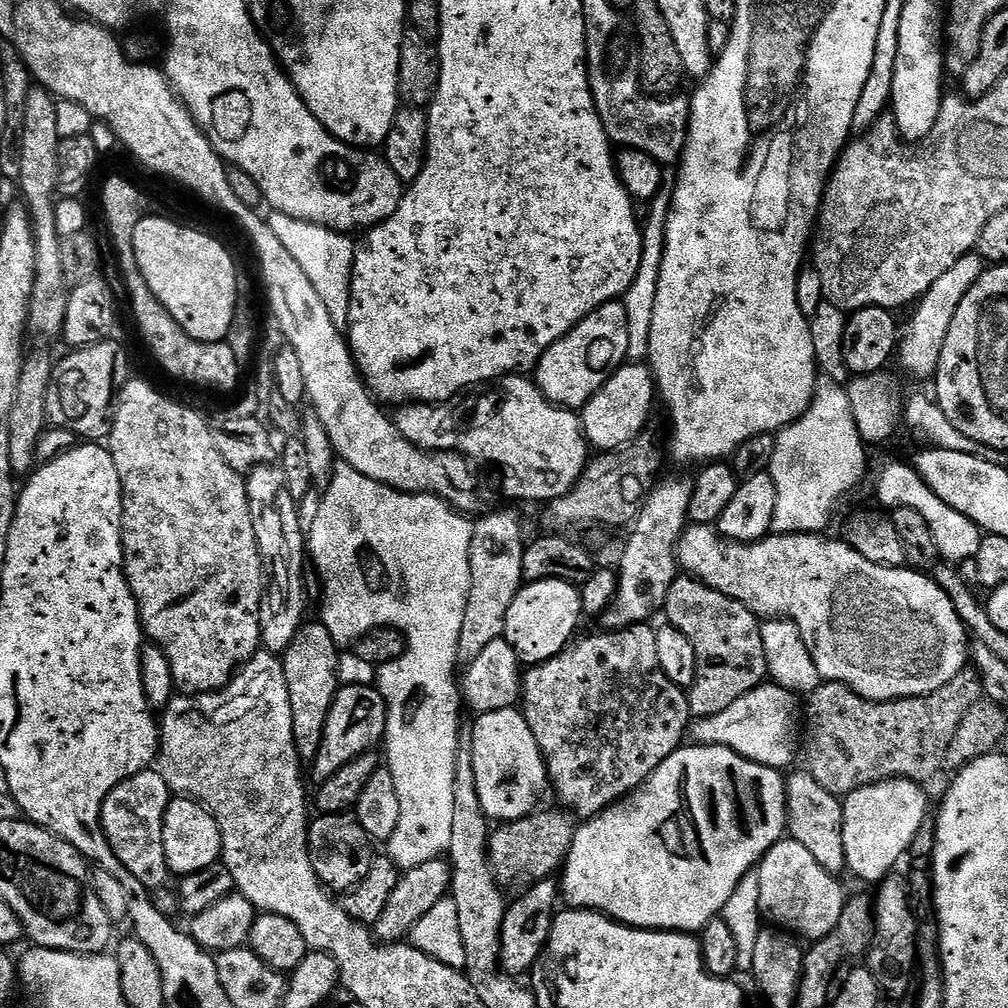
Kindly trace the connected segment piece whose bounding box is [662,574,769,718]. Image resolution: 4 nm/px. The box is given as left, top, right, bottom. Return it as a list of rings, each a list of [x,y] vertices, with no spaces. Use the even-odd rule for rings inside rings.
[[[687,574],[677,575],[674,586],[670,586],[670,594],[666,594],[666,602],[662,609],[663,615],[668,615],[667,623],[671,627],[682,630],[698,654],[698,674],[688,692],[688,705],[693,717],[713,716],[722,714],[722,710],[734,706],[738,698],[750,694],[750,690],[759,688],[769,679],[766,646],[762,640],[761,617],[754,615],[742,602],[722,594],[718,590]]]

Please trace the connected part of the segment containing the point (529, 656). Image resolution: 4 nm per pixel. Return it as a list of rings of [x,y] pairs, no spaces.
[[[539,580],[533,584],[525,583],[520,589],[510,605],[510,614],[506,616],[503,639],[525,665],[546,662],[573,643],[576,627],[584,616],[580,591],[570,580]]]

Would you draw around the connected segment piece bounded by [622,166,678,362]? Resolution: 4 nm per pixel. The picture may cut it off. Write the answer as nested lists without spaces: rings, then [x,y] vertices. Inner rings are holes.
[[[666,166],[662,169],[663,180],[659,192],[650,201],[648,208],[648,220],[645,219],[642,231],[644,233],[644,253],[642,254],[642,266],[628,295],[623,297],[622,302],[626,306],[628,314],[628,329],[630,330],[630,342],[628,343],[628,354],[633,361],[640,362],[648,355],[648,343],[650,342],[650,329],[653,326],[654,306],[657,302],[658,284],[661,278],[661,260],[664,258],[665,228],[672,207],[672,194],[678,175],[677,169]]]

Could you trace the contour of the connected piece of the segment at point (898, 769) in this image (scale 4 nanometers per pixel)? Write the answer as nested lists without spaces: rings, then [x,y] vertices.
[[[975,671],[958,673],[946,686],[929,696],[907,696],[905,700],[867,700],[845,684],[821,683],[817,692],[811,693],[806,712],[806,744],[808,740],[807,771],[826,790],[838,797],[862,786],[877,784],[883,780],[914,780],[925,782],[945,767],[950,742],[966,718],[966,710],[984,696],[984,685]]]

